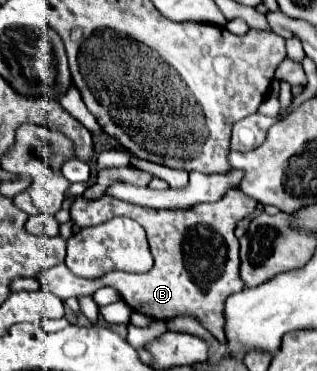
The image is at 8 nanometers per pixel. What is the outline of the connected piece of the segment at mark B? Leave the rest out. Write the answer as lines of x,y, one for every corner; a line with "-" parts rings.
236,189
226,191
226,195
220,201
196,203
196,207
176,211
136,207
132,203
112,199
110,195
104,195
94,201
76,197
70,209
70,217
76,225
92,227
114,218
114,215
130,217
136,223
140,223
148,235
154,267
148,273
140,275
110,271
100,279
82,279
72,275
72,271
68,271
68,267
60,263
56,267
44,267
44,271
40,271
36,279
40,281
42,289
52,291
62,301
66,301
68,297
92,295
100,287
114,287
134,311
164,321
180,315
194,315
222,345
226,345
224,299
236,291
246,289
246,283
240,279
240,265
228,261
230,257
234,257
232,253
240,251
234,227
240,219
250,215
256,209
256,205
258,203
252,197

